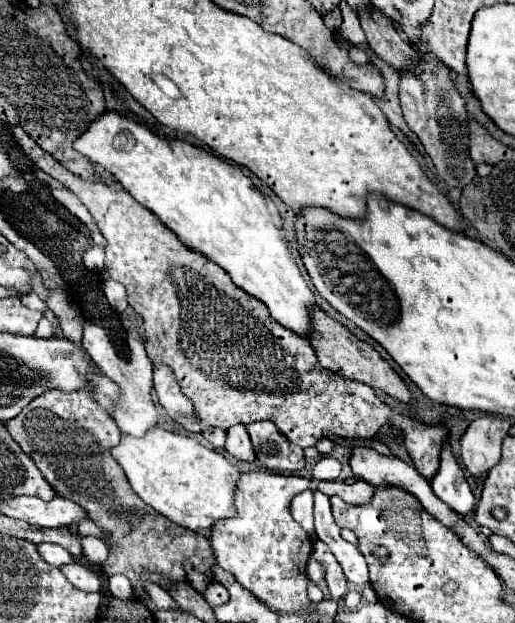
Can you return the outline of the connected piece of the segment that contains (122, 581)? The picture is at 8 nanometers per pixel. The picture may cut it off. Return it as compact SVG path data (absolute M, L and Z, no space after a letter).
M116 574L116 576L110 576L108 580L108 590L114 598L118 600L132 600L134 598L134 590L130 586L130 580L122 574Z

